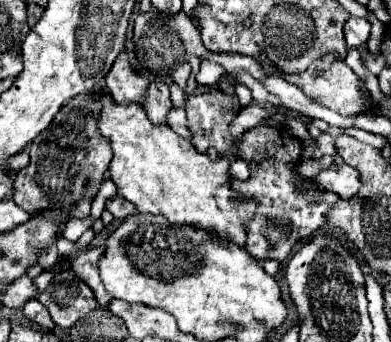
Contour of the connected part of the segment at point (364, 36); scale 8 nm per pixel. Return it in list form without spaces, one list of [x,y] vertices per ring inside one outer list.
[[[352,16],[344,26],[344,36],[348,48],[358,48],[360,44],[366,44],[366,40],[370,38],[370,22],[366,18]]]

